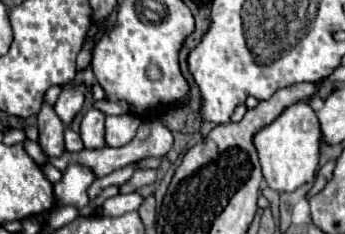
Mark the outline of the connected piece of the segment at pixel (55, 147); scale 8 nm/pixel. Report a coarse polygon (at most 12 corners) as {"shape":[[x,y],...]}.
{"shape":[[44,104],[38,112],[38,144],[48,158],[64,154],[64,124]]}

